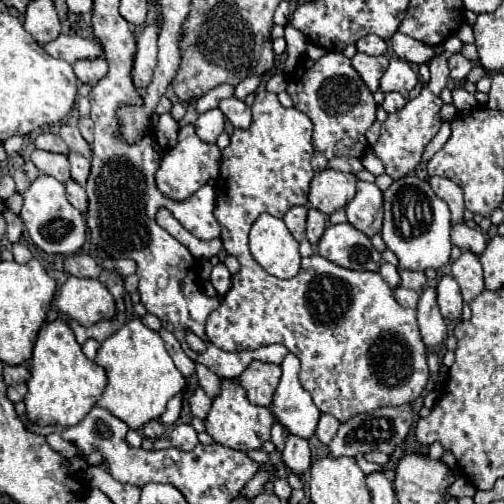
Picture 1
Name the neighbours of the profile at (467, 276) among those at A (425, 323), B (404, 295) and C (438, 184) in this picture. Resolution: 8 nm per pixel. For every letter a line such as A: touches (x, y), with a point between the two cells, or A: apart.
A: apart
B: apart
C: apart

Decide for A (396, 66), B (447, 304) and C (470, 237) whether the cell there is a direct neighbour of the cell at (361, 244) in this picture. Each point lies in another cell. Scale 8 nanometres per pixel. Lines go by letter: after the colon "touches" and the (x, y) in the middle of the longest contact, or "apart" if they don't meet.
A: apart
B: apart
C: apart

